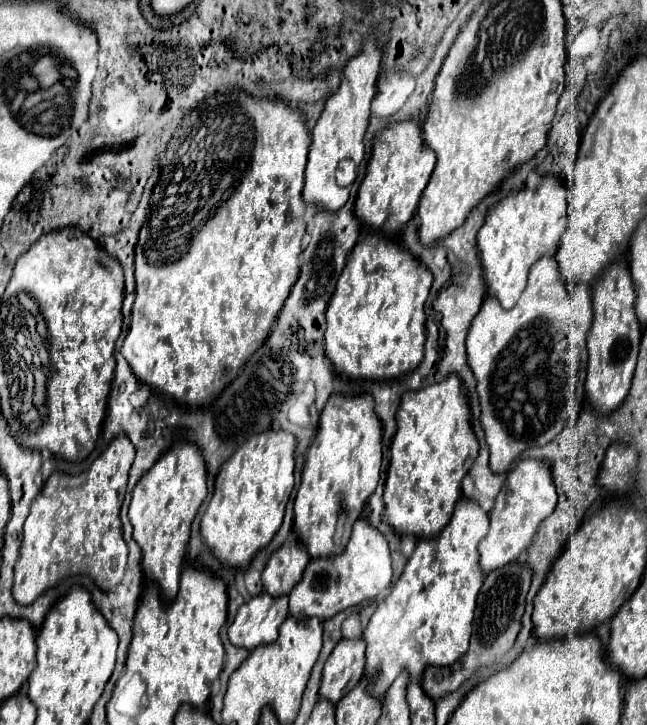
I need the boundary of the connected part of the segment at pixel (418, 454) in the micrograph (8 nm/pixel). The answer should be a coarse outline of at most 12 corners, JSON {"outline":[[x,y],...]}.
{"outline":[[460,379],[404,395],[382,495],[398,535],[448,525],[480,447]]}

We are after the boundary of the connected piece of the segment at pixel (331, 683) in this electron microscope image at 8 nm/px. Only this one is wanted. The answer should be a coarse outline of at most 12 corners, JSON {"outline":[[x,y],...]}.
{"outline":[[342,639],[320,697],[338,703],[364,677],[364,639]]}

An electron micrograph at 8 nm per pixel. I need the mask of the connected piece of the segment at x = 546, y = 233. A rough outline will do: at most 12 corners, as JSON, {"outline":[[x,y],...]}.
{"outline":[[556,177],[488,211],[476,247],[488,295],[520,299],[556,253],[568,191]]}

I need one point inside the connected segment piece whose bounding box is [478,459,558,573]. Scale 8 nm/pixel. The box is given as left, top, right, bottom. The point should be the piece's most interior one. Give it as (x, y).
(529, 496)

